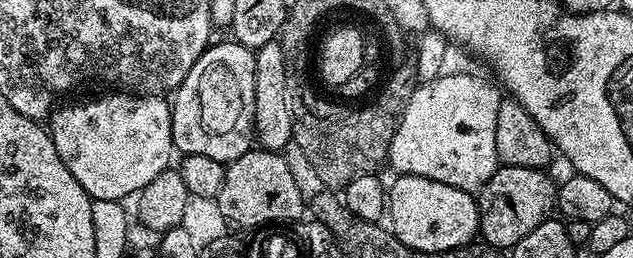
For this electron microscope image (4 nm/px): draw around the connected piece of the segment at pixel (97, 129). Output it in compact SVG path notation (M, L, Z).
M109 91L98 101L60 109L48 118L49 136L67 171L75 175L79 187L93 201L124 202L125 197L139 194L157 175L170 168L169 153L174 152L173 110L164 96Z

